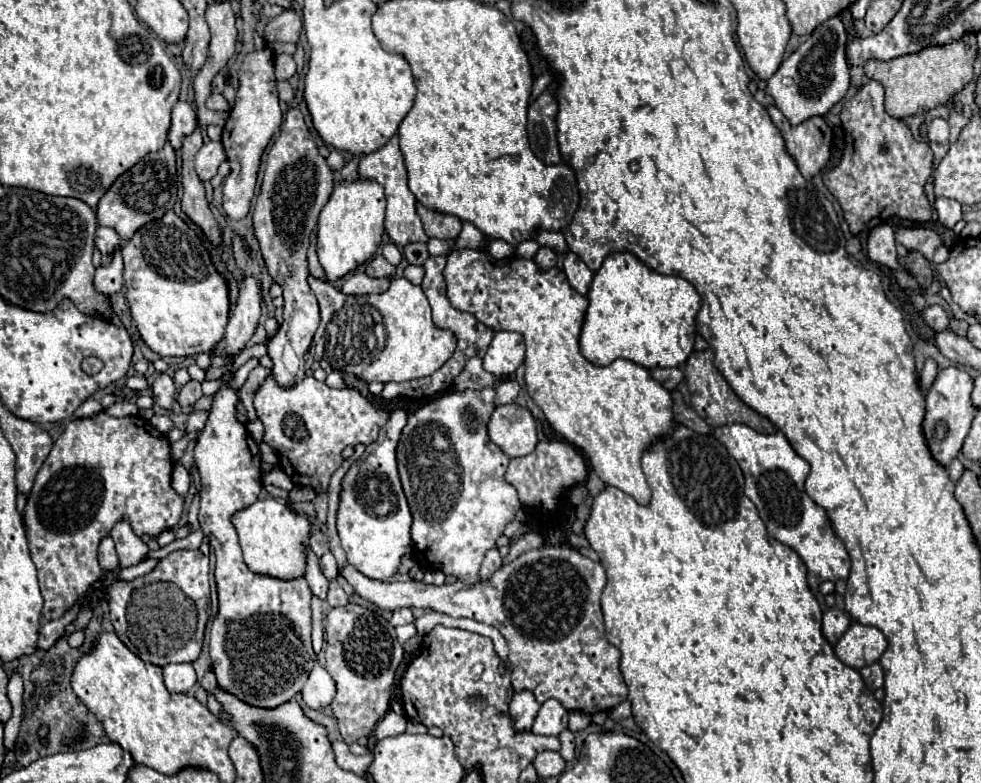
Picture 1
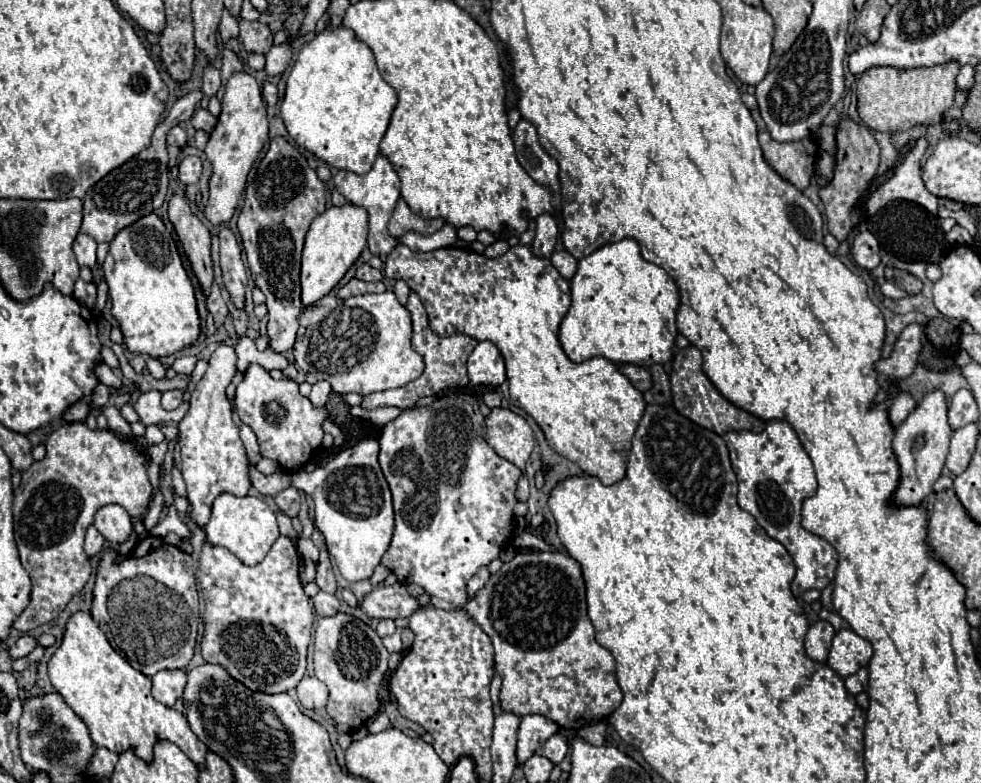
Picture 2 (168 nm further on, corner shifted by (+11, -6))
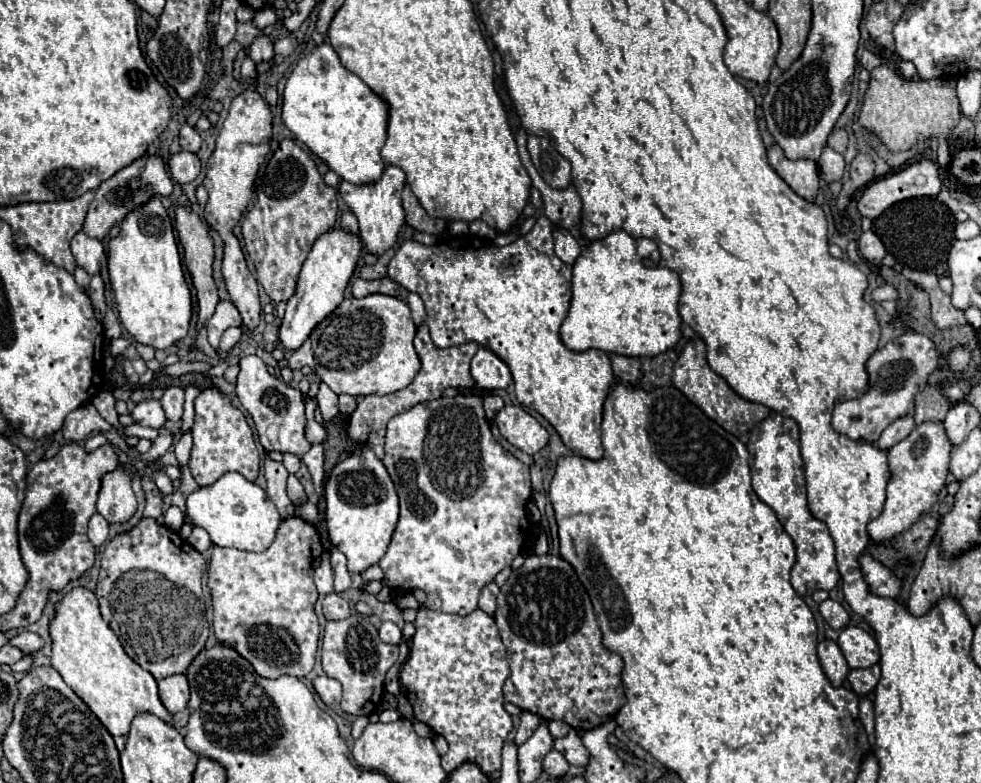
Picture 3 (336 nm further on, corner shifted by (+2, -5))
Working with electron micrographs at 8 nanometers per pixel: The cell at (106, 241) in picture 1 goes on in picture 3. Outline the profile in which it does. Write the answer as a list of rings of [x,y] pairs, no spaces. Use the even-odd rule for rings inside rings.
[[[78,232],[72,238],[72,254],[76,258],[76,264],[84,268],[90,276],[100,272],[100,260],[104,258],[104,244],[96,238],[86,236],[84,232]]]

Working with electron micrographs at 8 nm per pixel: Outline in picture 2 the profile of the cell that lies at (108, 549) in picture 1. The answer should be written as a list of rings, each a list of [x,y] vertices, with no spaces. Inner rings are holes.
[[[91,525],[91,527],[87,529],[87,535],[85,535],[85,553],[87,553],[89,557],[101,553],[103,543],[105,543],[105,539],[103,539],[101,533]]]

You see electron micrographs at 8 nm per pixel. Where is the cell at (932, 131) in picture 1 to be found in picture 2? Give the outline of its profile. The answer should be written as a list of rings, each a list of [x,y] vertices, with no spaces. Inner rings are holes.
[[[919,137],[917,145],[905,157],[905,163],[865,203],[865,211],[869,215],[877,213],[881,207],[885,207],[893,199],[905,199],[905,201],[913,201],[913,203],[925,207],[931,215],[937,217],[937,209],[939,209],[937,197],[925,189],[923,179],[921,179],[921,165],[919,165],[927,147],[929,147],[927,137]]]

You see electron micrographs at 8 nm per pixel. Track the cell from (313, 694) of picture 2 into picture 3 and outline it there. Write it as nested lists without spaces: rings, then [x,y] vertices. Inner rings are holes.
[[[318,676],[314,680],[314,688],[326,706],[334,706],[342,700],[342,686],[338,680],[328,676]]]

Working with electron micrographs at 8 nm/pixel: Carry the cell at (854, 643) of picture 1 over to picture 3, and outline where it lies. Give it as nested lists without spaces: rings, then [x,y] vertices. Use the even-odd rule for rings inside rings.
[[[860,626],[842,628],[838,646],[850,668],[870,668],[880,660],[880,650],[876,640]]]

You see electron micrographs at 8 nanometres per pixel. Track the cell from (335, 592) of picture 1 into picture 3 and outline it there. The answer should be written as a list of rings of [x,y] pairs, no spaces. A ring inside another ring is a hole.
[[[332,592],[332,594],[324,596],[322,612],[324,612],[326,620],[344,620],[344,618],[350,616],[350,606],[340,594]]]

